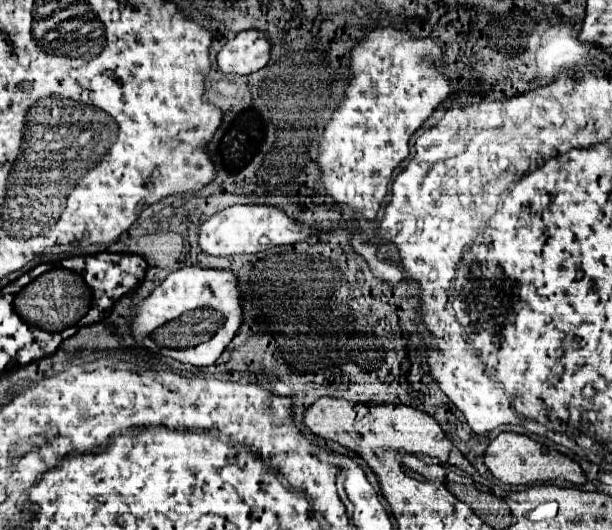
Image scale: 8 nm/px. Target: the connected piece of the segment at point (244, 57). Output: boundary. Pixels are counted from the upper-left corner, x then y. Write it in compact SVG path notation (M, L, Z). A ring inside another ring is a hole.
M244 30L218 52L218 66L226 74L252 74L270 60L270 38L262 30Z

